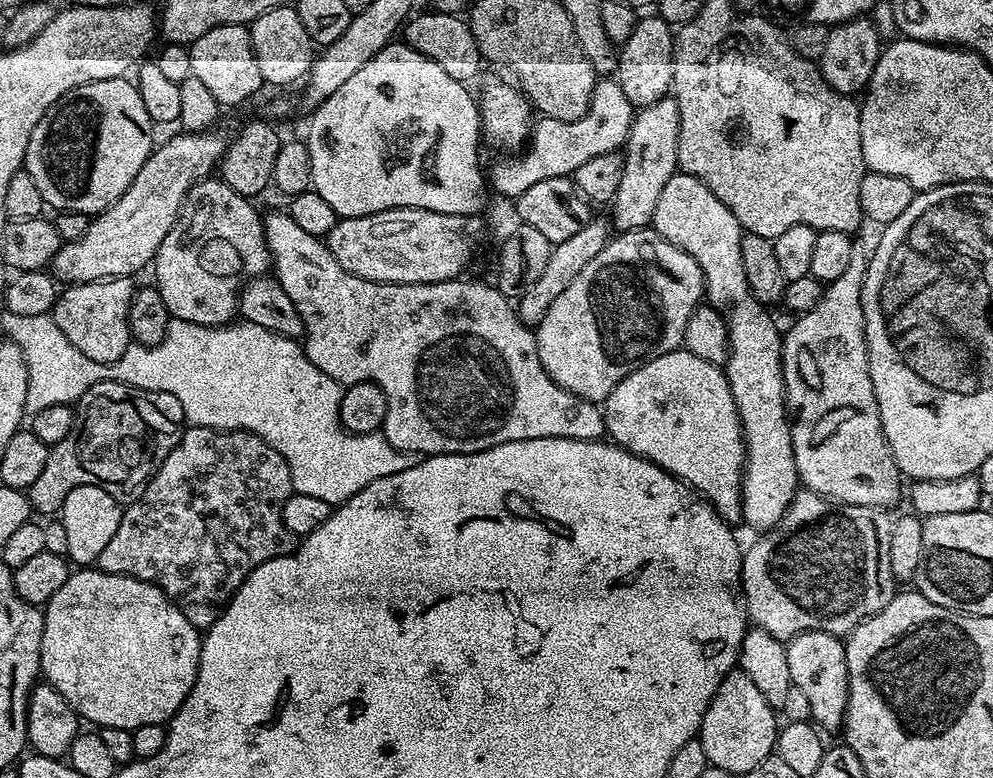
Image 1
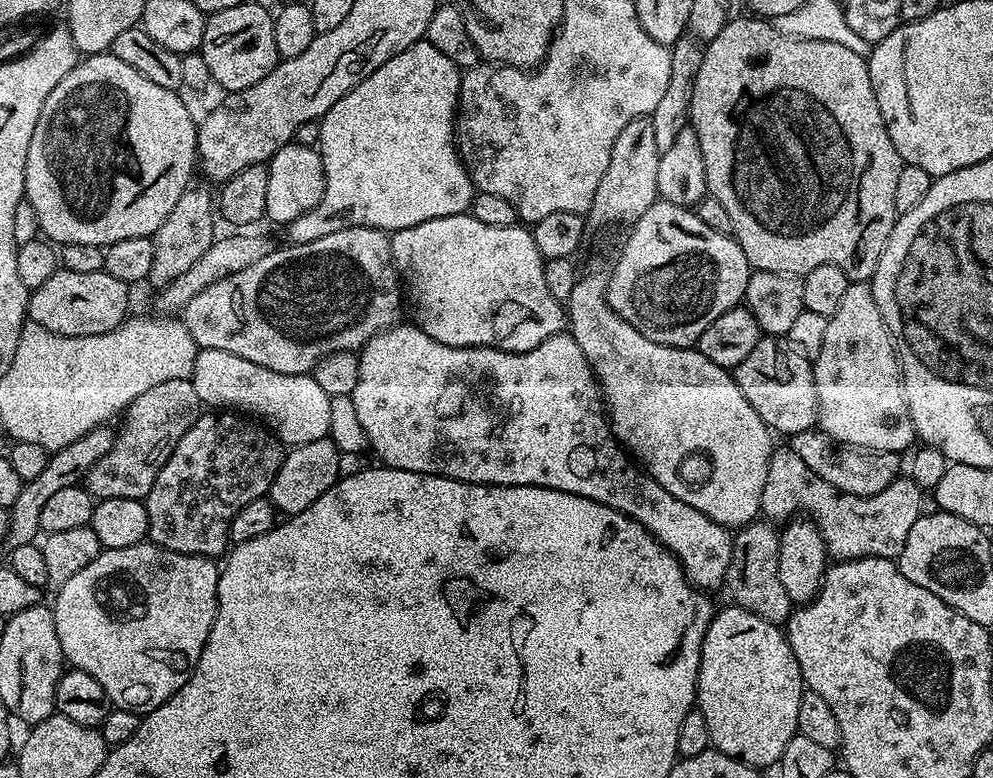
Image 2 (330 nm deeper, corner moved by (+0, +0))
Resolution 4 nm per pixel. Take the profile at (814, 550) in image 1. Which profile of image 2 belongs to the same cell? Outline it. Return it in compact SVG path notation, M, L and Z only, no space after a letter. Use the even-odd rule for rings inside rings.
M790 446L777 447L766 470L766 486L762 486L761 513L765 517L807 514L818 526L828 555L833 561L857 560L863 556L877 556L887 560L899 557L906 546L906 537L914 522L922 515L922 490L911 478L898 478L873 496L846 494L830 482L818 478Z

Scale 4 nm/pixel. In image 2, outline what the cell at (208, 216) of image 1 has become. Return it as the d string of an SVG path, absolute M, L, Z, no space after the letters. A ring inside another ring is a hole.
M343 228L326 238L314 238L314 242L283 247L190 298L182 319L197 349L226 350L226 354L238 354L238 358L266 366L266 370L303 376L330 354L363 348L371 336L401 319L402 285L392 261L392 242L380 229Z

